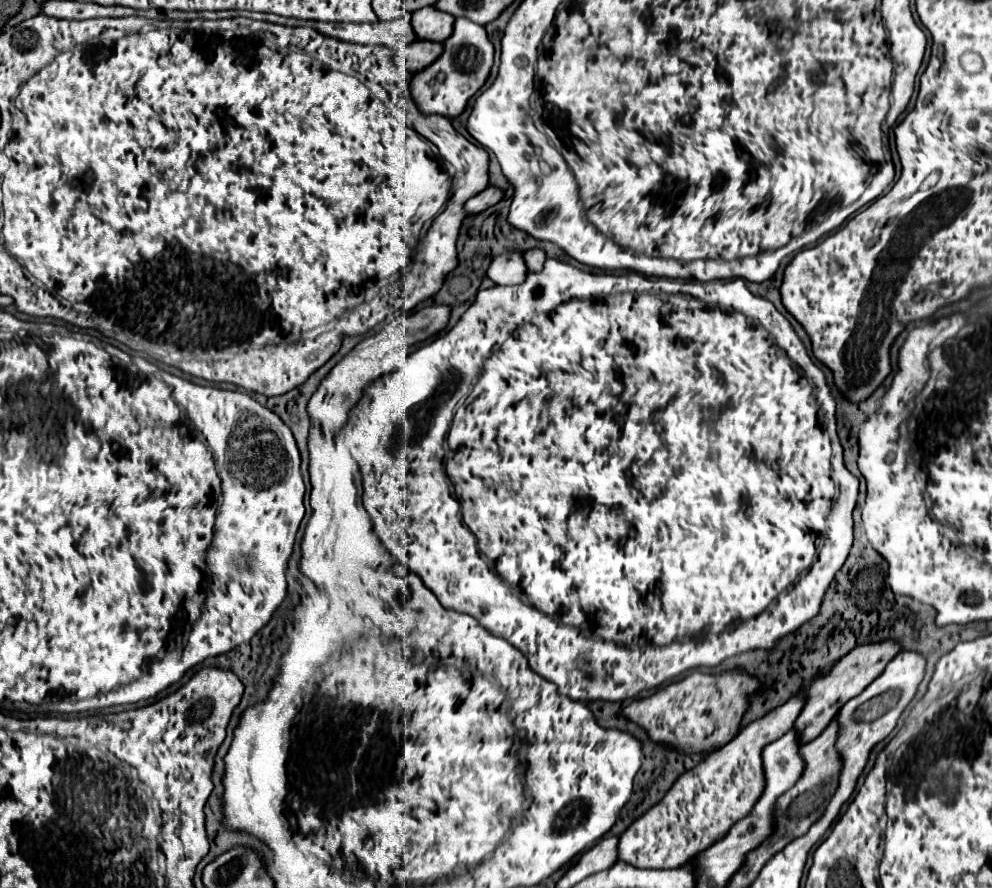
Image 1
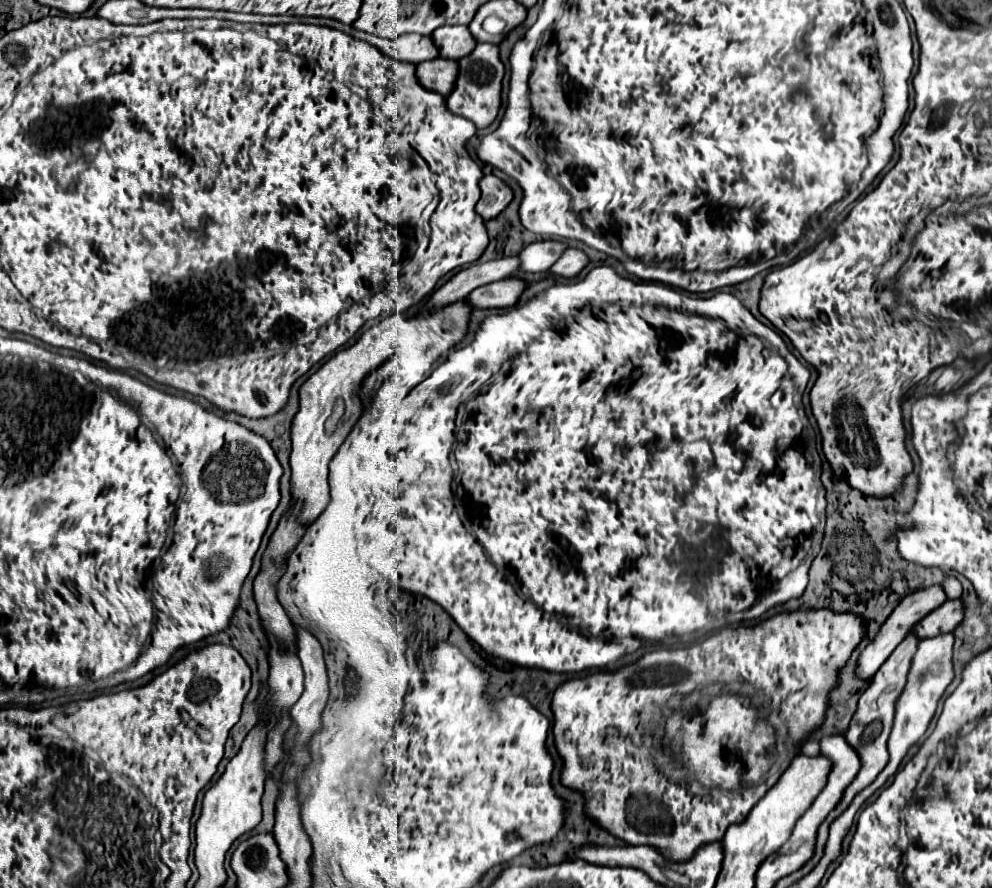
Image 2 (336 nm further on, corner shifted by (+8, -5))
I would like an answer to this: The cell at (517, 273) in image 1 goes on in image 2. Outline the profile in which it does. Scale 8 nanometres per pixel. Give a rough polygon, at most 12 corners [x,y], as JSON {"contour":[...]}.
{"contour":[[540,240],[520,252],[524,272],[546,272],[568,246]]}

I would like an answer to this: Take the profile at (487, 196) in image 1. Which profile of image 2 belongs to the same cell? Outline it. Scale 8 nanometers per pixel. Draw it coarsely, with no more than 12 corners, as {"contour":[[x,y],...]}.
{"contour":[[492,174],[480,180],[476,212],[496,218],[514,198]]}

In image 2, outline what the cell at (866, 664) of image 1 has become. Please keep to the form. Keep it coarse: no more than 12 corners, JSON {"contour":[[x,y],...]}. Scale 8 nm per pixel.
{"contour":[[948,600],[922,618],[914,632],[932,638],[964,618],[962,600]]}

